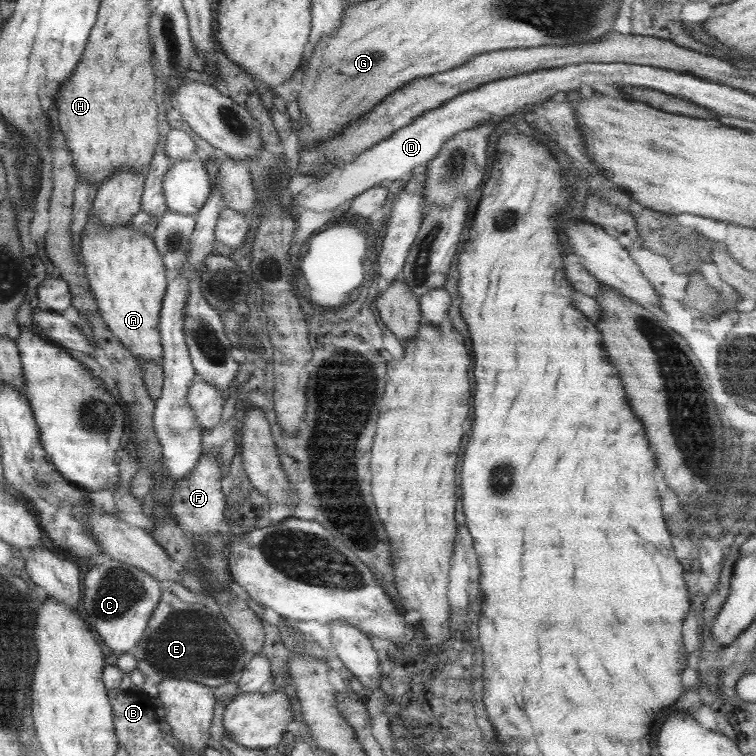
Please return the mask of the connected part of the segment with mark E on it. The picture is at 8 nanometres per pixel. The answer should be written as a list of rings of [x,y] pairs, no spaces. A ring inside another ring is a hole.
[[[161,590],[159,600],[149,616],[141,638],[131,653],[135,657],[137,670],[144,677],[141,691],[152,700],[157,698],[157,685],[165,678],[189,679],[214,689],[225,682],[235,682],[247,661],[239,638],[219,612],[212,613],[197,603],[183,602],[169,590]]]

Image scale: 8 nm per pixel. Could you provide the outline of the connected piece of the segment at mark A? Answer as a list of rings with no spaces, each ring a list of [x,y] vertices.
[[[88,214],[81,237],[79,237],[79,257],[81,264],[85,268],[85,281],[87,281],[88,291],[93,296],[97,313],[101,317],[102,323],[114,336],[121,346],[129,351],[142,368],[144,364],[160,364],[162,357],[162,346],[157,330],[160,307],[163,295],[168,284],[165,279],[164,265],[161,256],[157,253],[156,247],[150,236],[144,232],[137,232],[130,227],[130,222],[125,224],[110,225],[104,228],[98,220]]]

